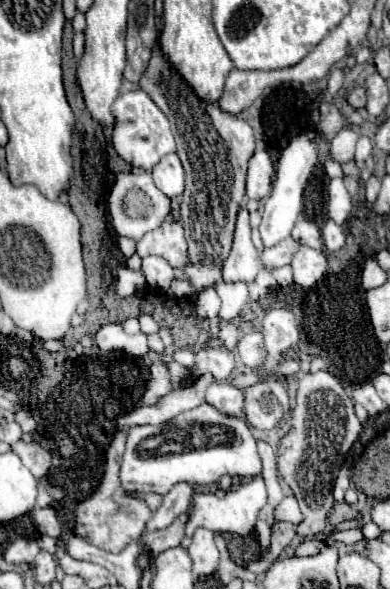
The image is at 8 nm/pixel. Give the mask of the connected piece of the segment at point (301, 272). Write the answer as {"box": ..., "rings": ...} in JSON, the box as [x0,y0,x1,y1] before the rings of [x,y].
{"box":[292,247,328,287],"rings":[[[300,247],[292,259],[294,281],[300,287],[314,287],[328,271],[328,261],[322,251]]]}

